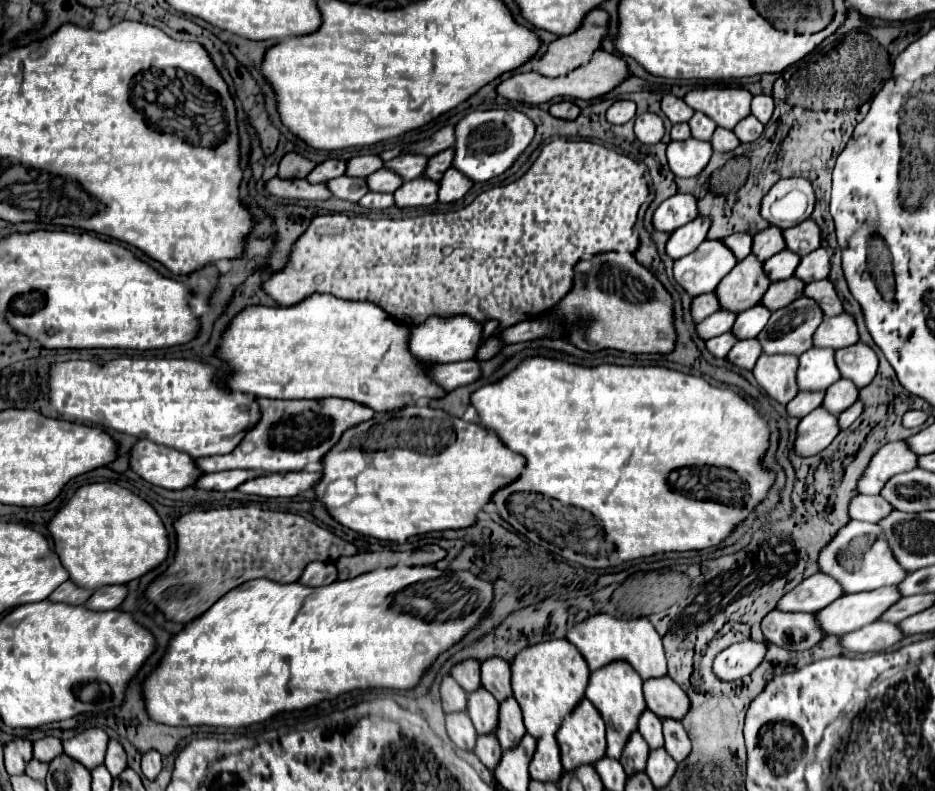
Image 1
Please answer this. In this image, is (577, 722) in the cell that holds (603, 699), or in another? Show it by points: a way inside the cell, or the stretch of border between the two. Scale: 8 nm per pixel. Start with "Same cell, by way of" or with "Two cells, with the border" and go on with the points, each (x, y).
Two cells, with the border (585, 698), (588, 698), (594, 704), (594, 707), (600, 712), (604, 720), (607, 743), (605, 756)

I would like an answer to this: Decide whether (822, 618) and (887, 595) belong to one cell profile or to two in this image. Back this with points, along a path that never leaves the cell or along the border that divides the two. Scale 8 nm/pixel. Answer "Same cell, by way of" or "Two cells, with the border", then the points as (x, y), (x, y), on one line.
Same cell, by way of (854, 610)

